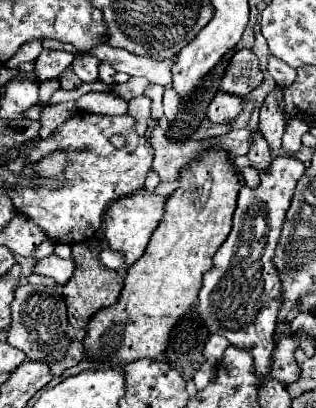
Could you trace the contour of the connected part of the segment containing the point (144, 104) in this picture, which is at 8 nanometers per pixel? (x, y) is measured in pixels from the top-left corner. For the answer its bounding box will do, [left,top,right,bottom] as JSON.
[127,95,151,136]

